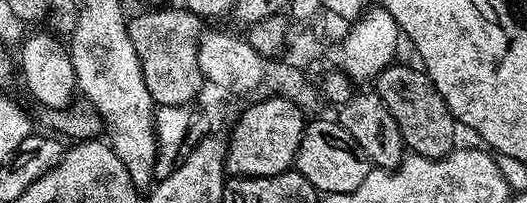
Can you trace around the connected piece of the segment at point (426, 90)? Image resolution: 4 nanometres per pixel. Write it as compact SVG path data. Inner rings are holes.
M400 63L391 64L375 79L375 92L399 123L399 131L409 153L424 157L448 157L453 152L453 112L424 71Z

